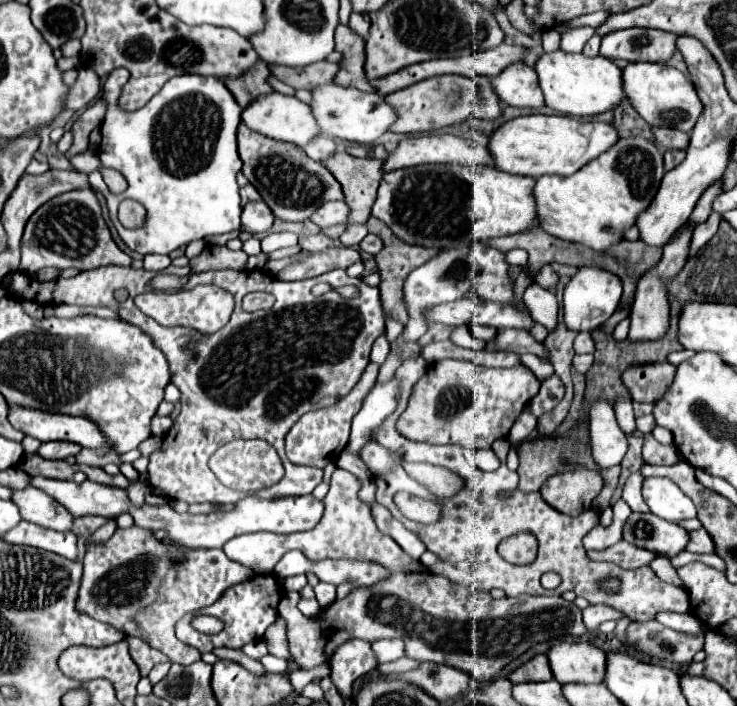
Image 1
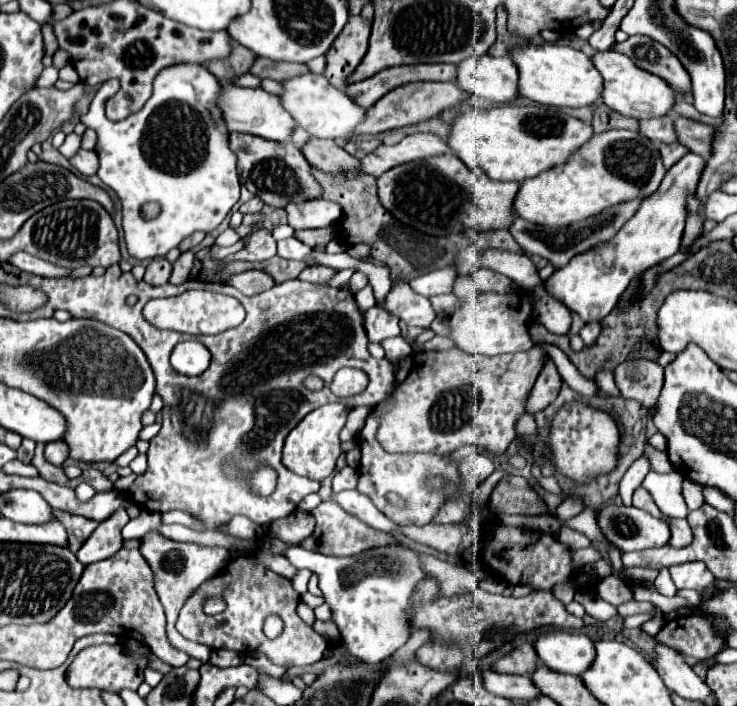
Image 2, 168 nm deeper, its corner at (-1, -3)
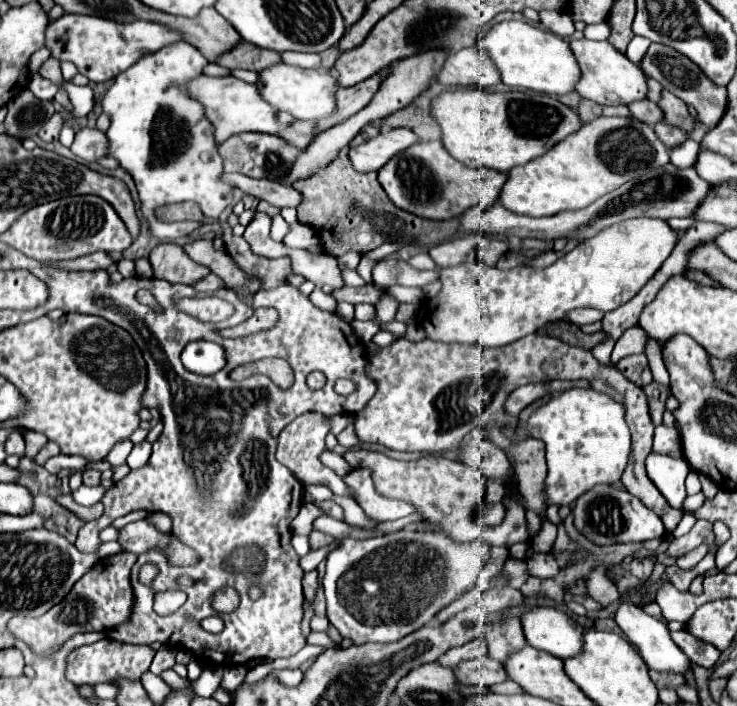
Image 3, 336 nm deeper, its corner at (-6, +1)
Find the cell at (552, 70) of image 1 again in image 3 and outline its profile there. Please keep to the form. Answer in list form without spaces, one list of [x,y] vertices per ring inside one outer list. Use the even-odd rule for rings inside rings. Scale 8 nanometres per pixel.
[[[508,20],[494,24],[482,38],[478,38],[478,50],[494,62],[500,72],[500,80],[512,88],[530,88],[546,94],[566,94],[574,90],[578,82],[578,62],[570,56],[568,42],[540,26],[528,22]]]

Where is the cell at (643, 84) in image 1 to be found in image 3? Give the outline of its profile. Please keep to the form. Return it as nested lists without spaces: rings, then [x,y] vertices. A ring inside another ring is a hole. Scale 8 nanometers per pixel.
[[[586,38],[568,42],[570,50],[580,66],[580,80],[576,82],[576,92],[582,98],[588,98],[598,104],[630,104],[634,100],[646,98],[646,76],[642,74],[642,68],[632,64],[624,54],[616,52],[610,42],[592,42]]]

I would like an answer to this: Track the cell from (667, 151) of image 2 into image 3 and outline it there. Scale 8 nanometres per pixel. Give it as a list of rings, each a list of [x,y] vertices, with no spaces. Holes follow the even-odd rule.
[[[666,122],[654,124],[654,132],[668,146],[668,150],[674,148],[674,146],[678,146],[678,144],[682,144],[686,140],[686,132],[684,130],[680,130],[678,126],[670,126]]]

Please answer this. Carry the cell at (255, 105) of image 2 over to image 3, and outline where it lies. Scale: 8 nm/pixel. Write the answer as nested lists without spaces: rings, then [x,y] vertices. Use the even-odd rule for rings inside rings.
[[[198,76],[186,84],[188,94],[198,100],[204,106],[204,116],[214,126],[214,140],[216,144],[222,144],[234,134],[240,132],[266,132],[276,134],[280,130],[280,124],[276,120],[276,110],[258,96],[258,90],[254,84],[246,84],[238,78],[226,76],[226,78],[210,78],[210,76]]]

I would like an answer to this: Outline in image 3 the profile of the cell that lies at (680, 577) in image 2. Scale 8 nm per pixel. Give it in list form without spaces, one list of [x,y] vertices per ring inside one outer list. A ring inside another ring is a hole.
[[[700,544],[698,548],[694,548],[694,550],[686,552],[684,556],[680,556],[680,558],[676,560],[676,564],[678,564],[680,568],[684,568],[684,570],[690,570],[690,568],[694,568],[694,566],[706,556],[706,552],[708,552],[708,546],[706,546],[706,544]]]

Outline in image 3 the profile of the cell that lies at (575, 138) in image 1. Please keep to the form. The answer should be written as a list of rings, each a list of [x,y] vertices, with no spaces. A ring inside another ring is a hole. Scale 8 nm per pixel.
[[[484,88],[446,90],[432,100],[432,118],[442,128],[442,144],[458,162],[510,172],[582,126],[578,114],[558,98],[540,92],[488,92]]]

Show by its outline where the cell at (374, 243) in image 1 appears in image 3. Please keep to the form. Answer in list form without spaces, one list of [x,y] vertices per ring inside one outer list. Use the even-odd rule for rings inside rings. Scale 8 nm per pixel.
[[[348,252],[344,256],[338,258],[338,264],[340,264],[340,270],[356,270],[360,262],[360,254],[358,252]]]

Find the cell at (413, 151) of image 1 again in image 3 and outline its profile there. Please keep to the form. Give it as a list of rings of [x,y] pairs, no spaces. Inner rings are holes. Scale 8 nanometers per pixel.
[[[394,128],[394,130],[384,130],[378,136],[362,142],[356,148],[350,148],[348,158],[358,172],[374,172],[390,160],[396,152],[402,152],[416,144],[418,138],[412,134],[408,128]]]

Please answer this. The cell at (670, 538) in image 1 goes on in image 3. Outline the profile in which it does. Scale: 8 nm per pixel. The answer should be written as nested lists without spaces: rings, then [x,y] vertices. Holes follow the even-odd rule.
[[[598,484],[584,492],[582,496],[578,496],[572,514],[574,528],[598,546],[618,542],[646,542],[662,538],[666,534],[662,520],[650,508],[646,508],[636,496],[626,492],[624,488],[614,488],[610,484]]]

